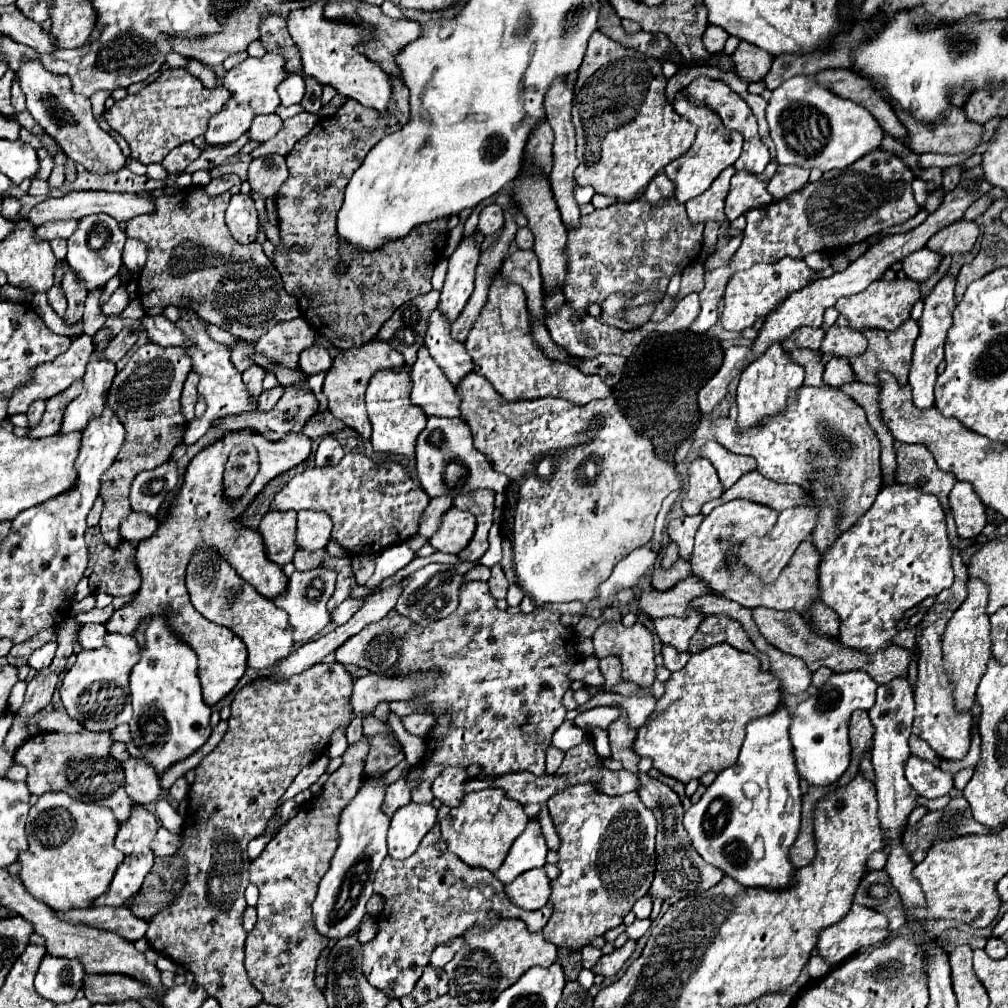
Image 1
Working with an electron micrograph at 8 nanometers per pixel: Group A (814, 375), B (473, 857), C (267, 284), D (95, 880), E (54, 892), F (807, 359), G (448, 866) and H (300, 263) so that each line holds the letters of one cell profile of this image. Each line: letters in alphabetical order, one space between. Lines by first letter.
A F
B
C
D E
G
H

